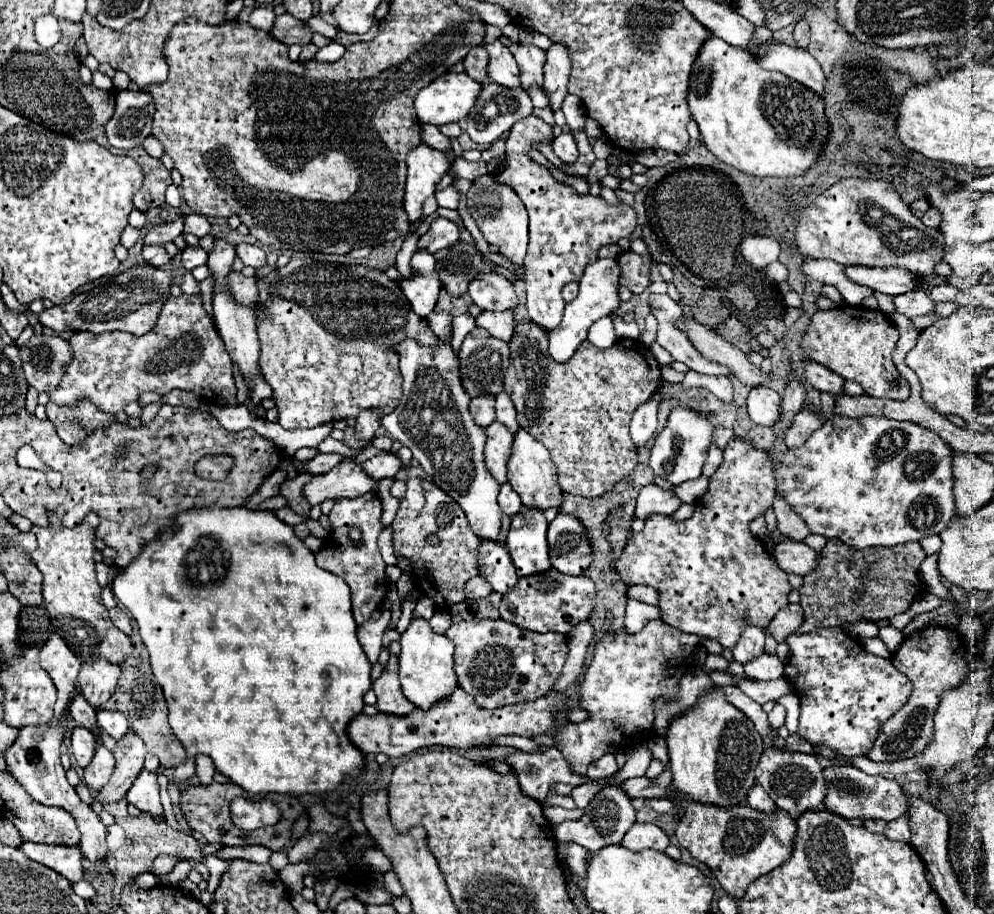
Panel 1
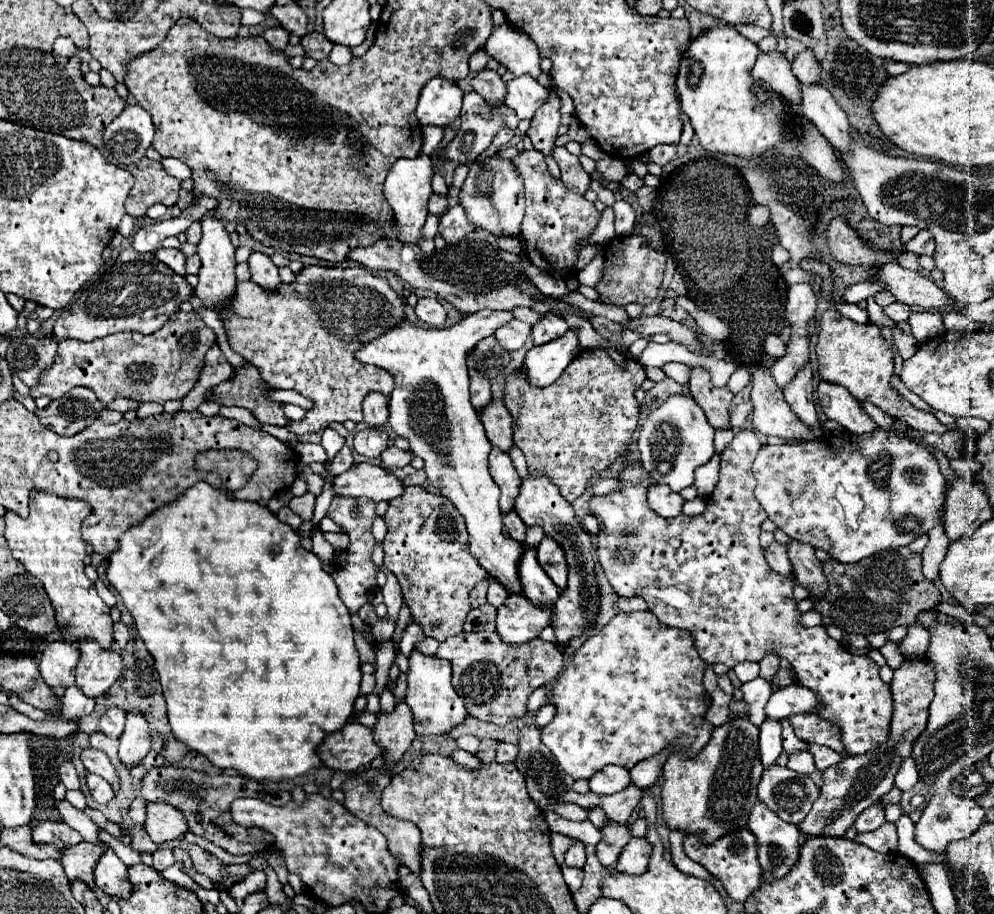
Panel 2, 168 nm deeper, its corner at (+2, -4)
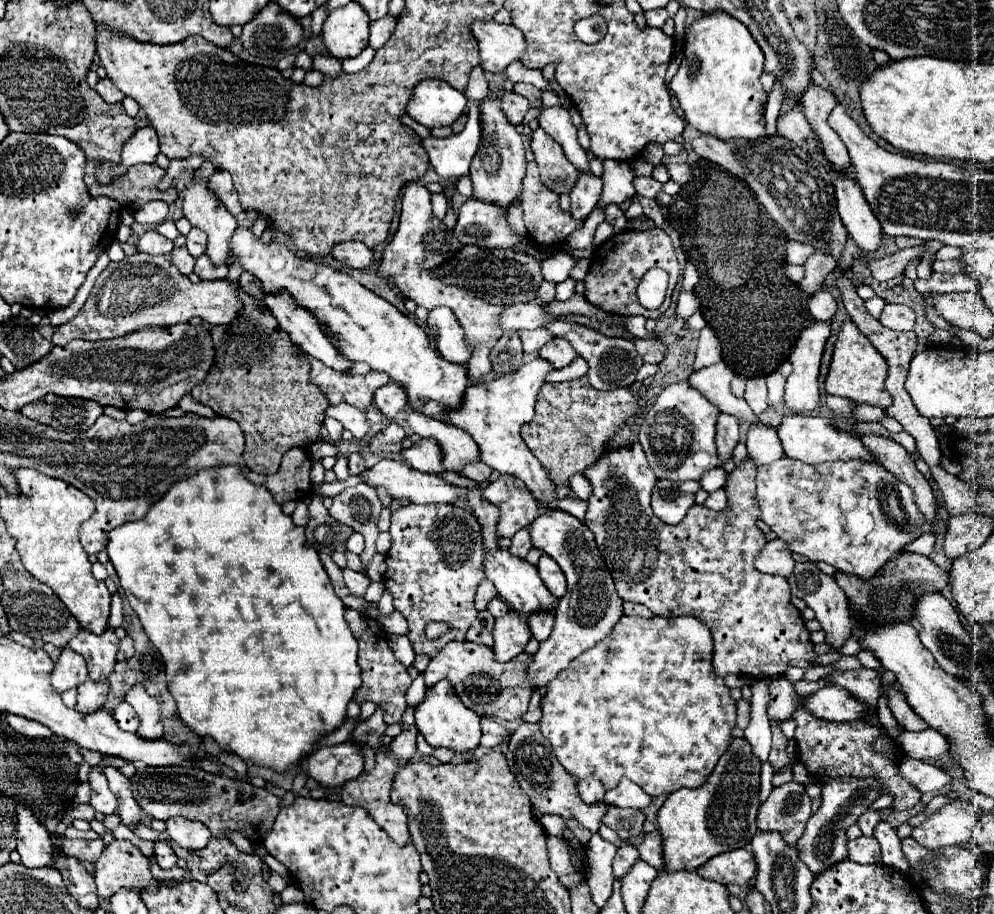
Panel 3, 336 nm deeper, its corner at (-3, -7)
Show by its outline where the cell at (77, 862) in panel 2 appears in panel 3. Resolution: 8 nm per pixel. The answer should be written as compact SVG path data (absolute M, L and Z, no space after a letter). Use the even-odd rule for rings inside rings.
M113 840L95 862L95 884L101 898L109 898L119 888L145 890L157 886L149 872L149 860L129 840Z

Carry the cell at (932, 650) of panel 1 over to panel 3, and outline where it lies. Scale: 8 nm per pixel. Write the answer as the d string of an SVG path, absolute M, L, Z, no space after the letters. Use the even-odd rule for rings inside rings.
M857 778L857 780L827 780L821 790L821 806L809 818L803 836L797 840L797 850L801 860L817 876L825 868L847 858L847 828L857 824L857 818L865 814L871 804L881 796L883 786L877 778Z

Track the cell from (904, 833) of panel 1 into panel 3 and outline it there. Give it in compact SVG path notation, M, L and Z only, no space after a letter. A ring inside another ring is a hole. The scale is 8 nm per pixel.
M861 836L857 840L849 840L849 860L859 864L877 864L881 862L881 846L875 836Z

